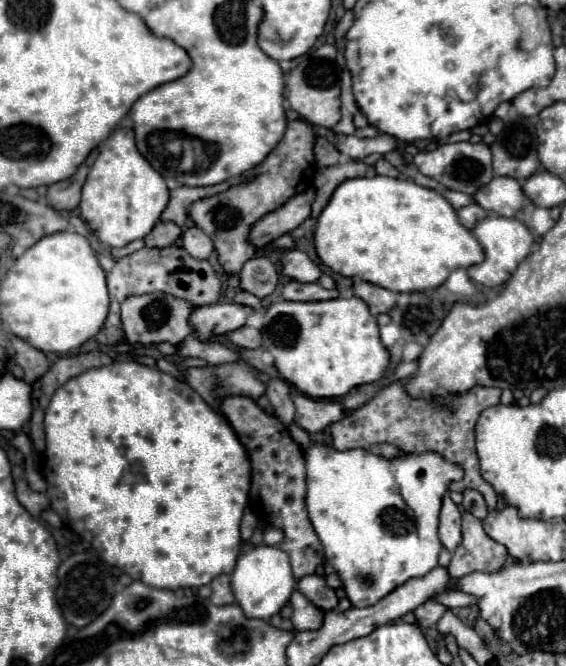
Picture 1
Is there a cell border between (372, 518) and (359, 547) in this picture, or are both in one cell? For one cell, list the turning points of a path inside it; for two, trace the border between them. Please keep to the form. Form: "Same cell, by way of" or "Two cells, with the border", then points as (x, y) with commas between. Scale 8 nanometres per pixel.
Same cell, by way of (362, 528)

